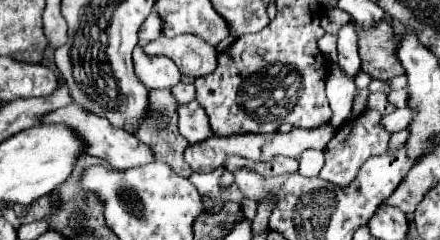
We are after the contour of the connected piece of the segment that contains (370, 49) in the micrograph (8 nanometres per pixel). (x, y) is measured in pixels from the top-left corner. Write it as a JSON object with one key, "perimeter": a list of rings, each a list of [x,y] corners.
{"perimeter":[[[352,20],[356,34],[358,34],[358,46],[360,46],[360,58],[362,58],[362,72],[370,74],[378,80],[388,80],[394,76],[404,74],[404,68],[400,68],[400,60],[394,54],[394,44],[390,42],[392,28],[388,22],[380,22],[374,28],[360,28]]]}

